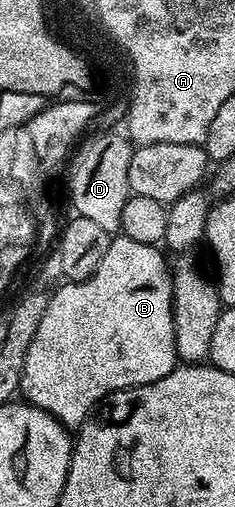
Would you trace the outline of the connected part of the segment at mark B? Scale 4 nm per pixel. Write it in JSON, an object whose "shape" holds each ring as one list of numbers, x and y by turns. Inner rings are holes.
{"shape":[[117,234,91,277,81,283,65,282,51,292,38,333,34,333,30,349,26,349,20,391,27,402,50,413,66,429,76,429,107,395,158,381,178,366,172,320,172,273,163,254,159,246]]}

